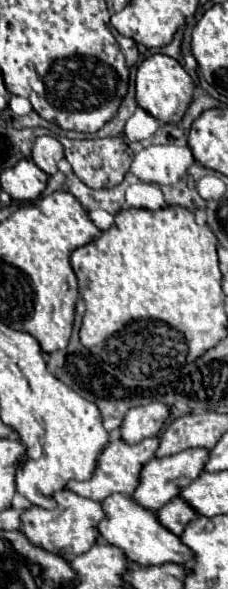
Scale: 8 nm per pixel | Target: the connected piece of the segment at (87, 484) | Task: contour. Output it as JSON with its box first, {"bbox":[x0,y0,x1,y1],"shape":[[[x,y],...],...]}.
{"bbox":[67,436,159,500],"shape":[[[153,436],[153,438],[145,438],[137,444],[127,444],[125,440],[113,440],[105,450],[103,454],[99,456],[99,462],[97,462],[97,470],[93,474],[91,480],[85,480],[85,482],[77,482],[77,480],[71,480],[67,484],[67,488],[79,496],[85,496],[85,498],[91,498],[91,500],[105,500],[107,496],[115,494],[115,492],[121,492],[121,494],[127,494],[131,496],[135,492],[135,488],[139,486],[139,480],[141,480],[141,470],[143,470],[143,464],[147,464],[149,460],[157,458],[155,452],[159,448],[159,438]]]}

